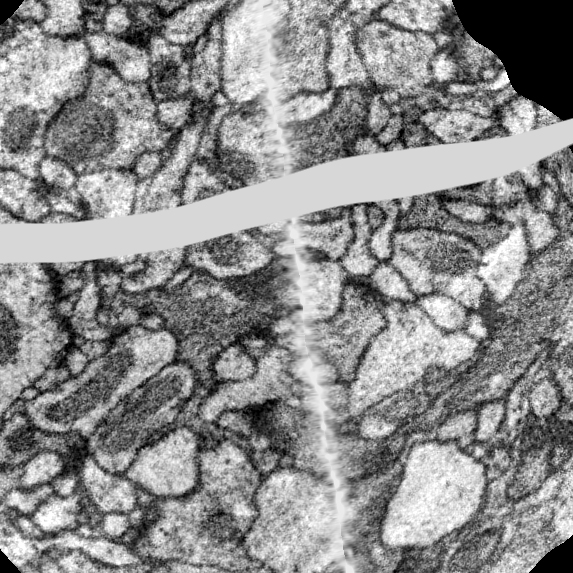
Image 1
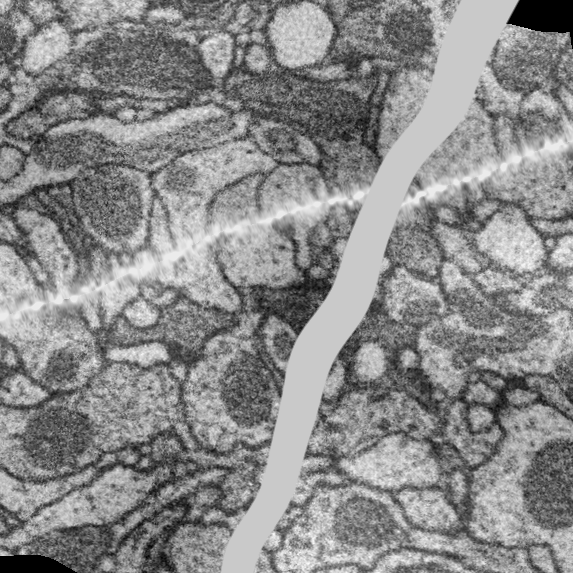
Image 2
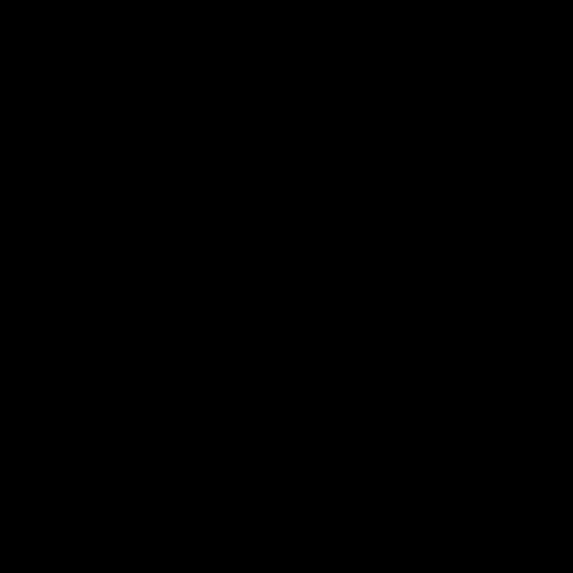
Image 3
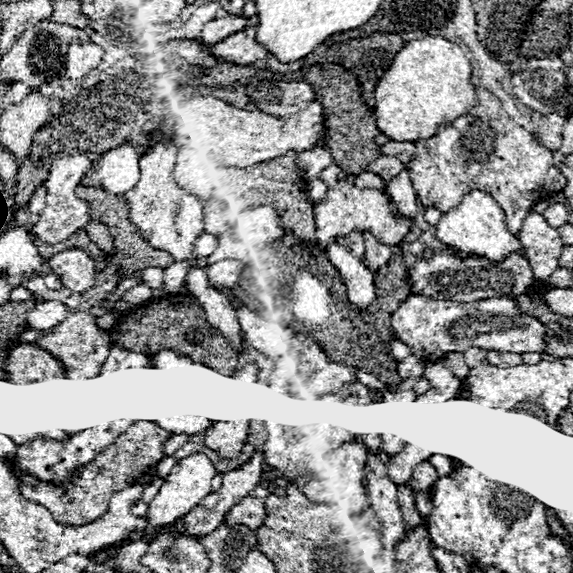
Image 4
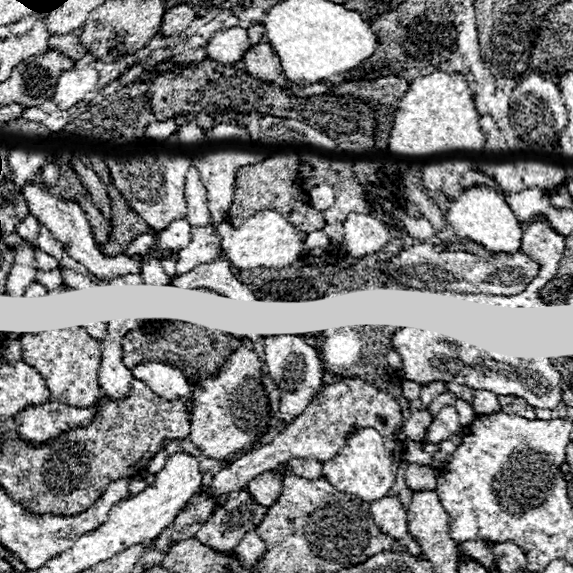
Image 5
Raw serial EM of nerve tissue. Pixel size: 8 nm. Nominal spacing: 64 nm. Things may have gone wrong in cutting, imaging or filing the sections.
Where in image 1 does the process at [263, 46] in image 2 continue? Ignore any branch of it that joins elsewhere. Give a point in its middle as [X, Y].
[461, 427]

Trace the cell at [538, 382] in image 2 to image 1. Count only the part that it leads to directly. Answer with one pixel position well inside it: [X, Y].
[52, 378]

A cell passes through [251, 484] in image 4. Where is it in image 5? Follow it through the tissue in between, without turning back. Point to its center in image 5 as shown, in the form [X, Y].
[191, 519]

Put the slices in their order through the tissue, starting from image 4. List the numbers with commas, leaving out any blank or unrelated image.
4, 1, 5, 2

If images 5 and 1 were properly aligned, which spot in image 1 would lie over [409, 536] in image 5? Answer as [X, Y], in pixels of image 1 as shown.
[29, 178]

